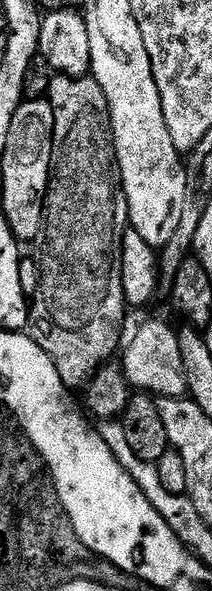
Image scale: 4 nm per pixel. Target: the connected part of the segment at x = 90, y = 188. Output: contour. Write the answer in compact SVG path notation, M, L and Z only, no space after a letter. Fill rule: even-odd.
M88 74L85 76L71 77L67 75L56 75L55 81L51 84L51 93L49 99L53 106L53 118L55 119L55 129L53 130L53 158L51 162L50 184L47 190L46 204L43 210L43 227L39 232L37 246L39 246L39 285L35 288L35 296L33 292L33 303L29 308L29 335L32 340L37 342L37 346L41 346L41 350L45 354L49 354L49 358L53 358L57 374L61 374L61 382L68 390L82 389L84 385L90 381L91 377L99 371L100 367L112 359L111 353L105 347L105 339L107 333L105 314L109 312L110 306L114 300L122 297L122 244L123 235L129 229L129 221L127 219L127 199L121 187L119 179L119 169L115 158L115 141L111 134L111 111L109 110L109 102L105 98L105 90L101 90L101 86L95 81L95 77Z

